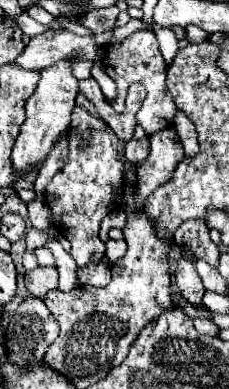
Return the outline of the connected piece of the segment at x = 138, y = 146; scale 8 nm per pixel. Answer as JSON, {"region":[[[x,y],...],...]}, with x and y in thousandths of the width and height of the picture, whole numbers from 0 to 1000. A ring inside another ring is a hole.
{"region":[[[633,347],[624,357],[572,357],[572,362],[555,362],[546,368],[546,404],[581,419],[581,424],[598,424],[598,419],[616,419],[616,414],[633,414],[633,404],[651,398],[651,347]]]}

